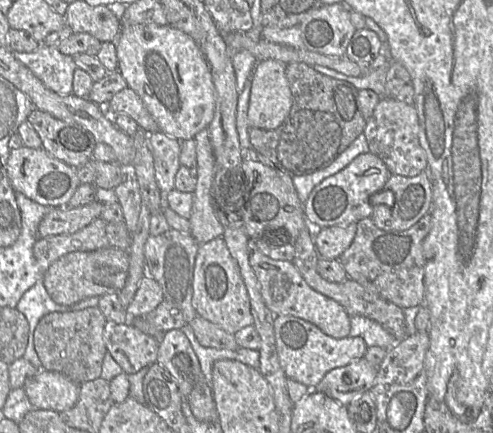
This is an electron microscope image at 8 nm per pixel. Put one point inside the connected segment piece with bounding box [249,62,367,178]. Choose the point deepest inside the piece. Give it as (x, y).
(325, 118)

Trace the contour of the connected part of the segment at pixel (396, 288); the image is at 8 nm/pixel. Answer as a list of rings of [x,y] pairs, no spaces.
[[[424,215],[409,229],[385,231],[378,228],[371,218],[357,222],[351,245],[339,257],[348,278],[378,294],[401,308],[424,305],[425,258],[422,243],[431,228],[431,215]]]

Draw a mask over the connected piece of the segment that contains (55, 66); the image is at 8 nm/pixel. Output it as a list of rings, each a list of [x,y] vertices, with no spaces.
[[[41,44],[35,51],[26,53],[13,51],[13,55],[48,89],[60,95],[73,92],[73,75],[77,66],[73,57],[61,53],[58,47]]]

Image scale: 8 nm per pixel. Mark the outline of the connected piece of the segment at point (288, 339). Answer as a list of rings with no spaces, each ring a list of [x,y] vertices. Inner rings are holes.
[[[275,316],[273,323],[278,359],[283,371],[287,378],[309,389],[315,389],[329,371],[364,358],[368,348],[361,337],[336,339],[326,335],[314,324],[294,316]]]

